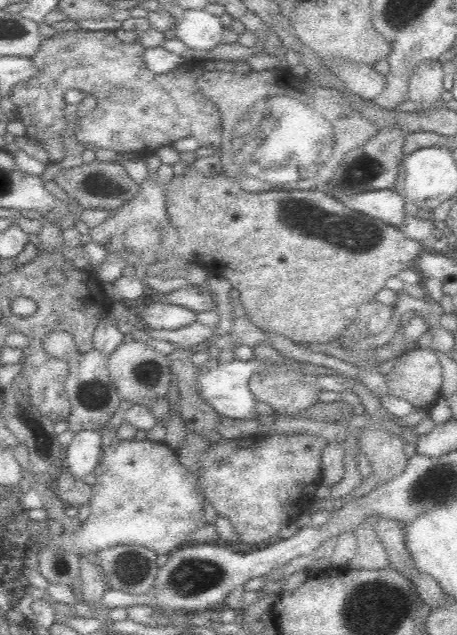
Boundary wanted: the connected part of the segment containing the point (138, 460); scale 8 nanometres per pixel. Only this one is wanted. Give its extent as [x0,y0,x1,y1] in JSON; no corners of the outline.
[41,439,205,557]

